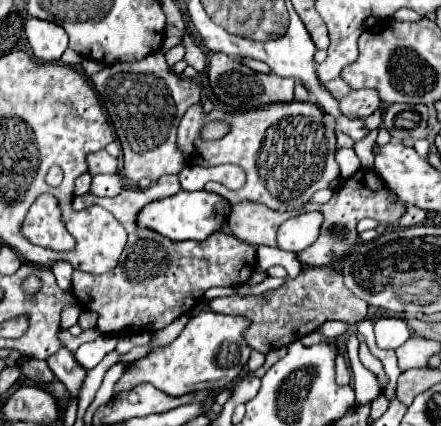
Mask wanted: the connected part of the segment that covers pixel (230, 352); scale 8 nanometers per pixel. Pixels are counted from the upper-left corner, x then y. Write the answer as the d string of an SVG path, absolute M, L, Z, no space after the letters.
M202 310L198 316L190 316L186 328L170 346L154 350L146 358L136 360L122 374L122 378L114 384L114 398L120 392L126 392L128 388L134 388L138 384L152 384L158 390L164 390L168 396L182 396L188 392L202 390L206 382L218 382L220 386L230 384L234 378L240 376L252 352L242 338L244 328L248 328L248 320L242 316L224 316L210 310Z

